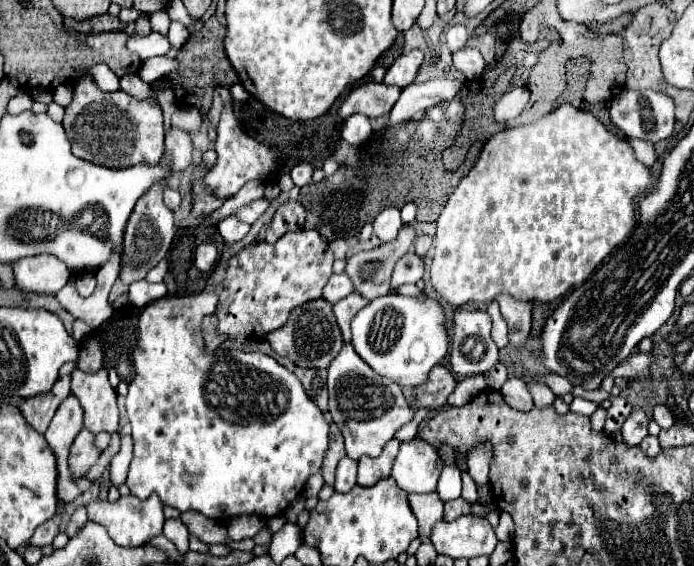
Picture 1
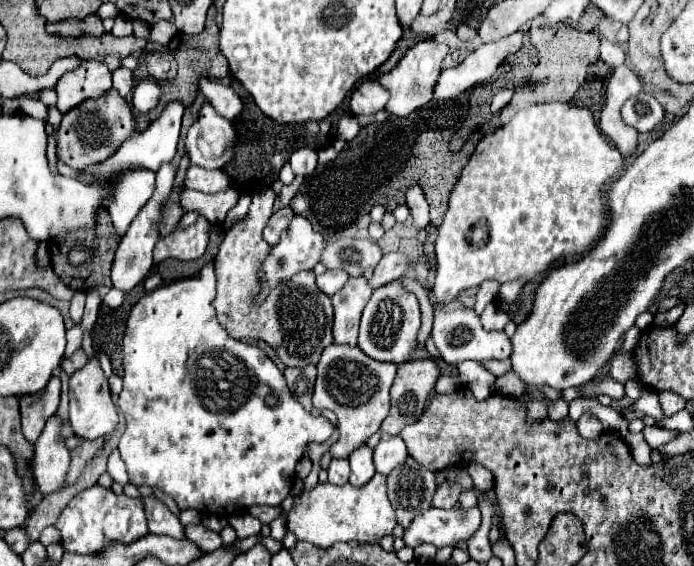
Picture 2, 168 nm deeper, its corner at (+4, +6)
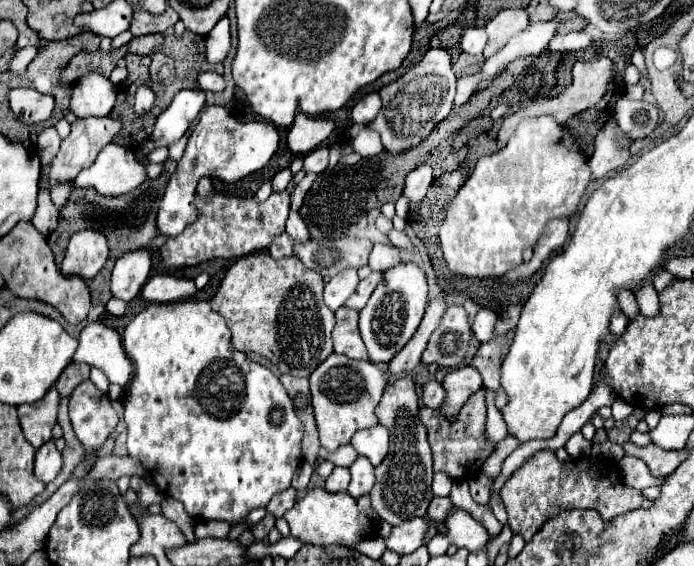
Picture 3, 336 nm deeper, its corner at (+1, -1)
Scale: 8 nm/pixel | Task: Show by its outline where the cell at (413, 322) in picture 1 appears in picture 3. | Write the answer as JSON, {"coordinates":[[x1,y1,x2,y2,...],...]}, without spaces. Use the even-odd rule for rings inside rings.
{"coordinates":[[411,260,383,270,383,280,373,290,367,306,359,312,359,332,371,362,389,362,415,334,427,306,425,272]]}

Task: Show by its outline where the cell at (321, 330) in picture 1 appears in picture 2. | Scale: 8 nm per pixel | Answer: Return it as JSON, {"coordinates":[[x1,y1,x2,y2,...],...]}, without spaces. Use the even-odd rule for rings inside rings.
{"coordinates":[[266,189,252,195,252,205,244,221,236,225,234,231,226,233,226,239,220,245,216,255,216,277,218,277,218,295,212,301,216,309,218,323,228,331,232,339,260,339,266,341,288,367,306,367,318,363,322,351,332,345,332,303,324,295,314,279,314,273,298,273,286,285,272,289,268,301,254,305,252,297,258,289,258,265,270,253,270,245,262,239,262,229,272,215,276,193]]}

